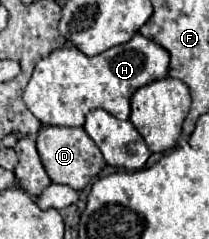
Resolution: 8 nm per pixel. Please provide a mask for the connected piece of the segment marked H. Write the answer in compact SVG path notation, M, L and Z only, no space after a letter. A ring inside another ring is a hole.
M136 33L128 43L116 45L100 55L86 57L76 47L62 47L44 57L24 89L26 107L44 125L82 127L88 111L102 107L116 119L130 117L130 97L136 89L168 75L170 53L152 39Z

